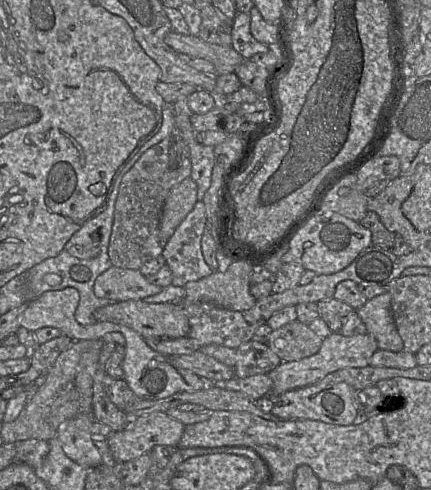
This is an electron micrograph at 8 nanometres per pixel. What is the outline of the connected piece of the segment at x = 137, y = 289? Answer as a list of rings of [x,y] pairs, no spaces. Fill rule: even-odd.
[[[112,266],[100,274],[93,285],[96,297],[115,301],[143,300],[163,287],[151,284],[139,271]]]

